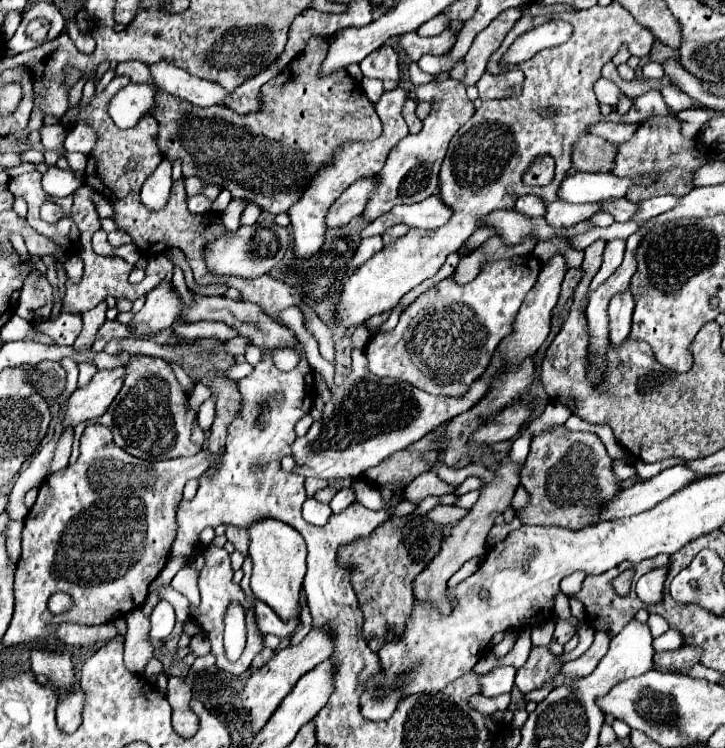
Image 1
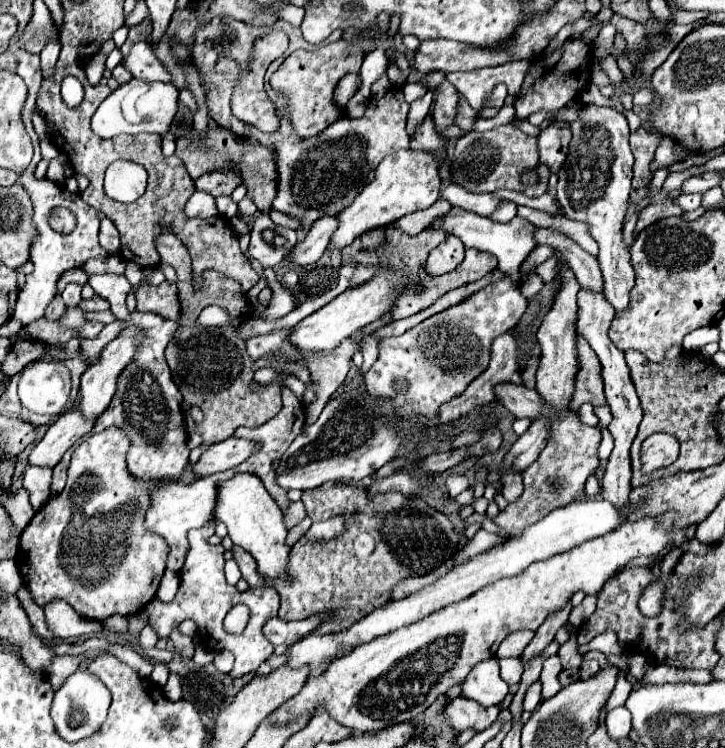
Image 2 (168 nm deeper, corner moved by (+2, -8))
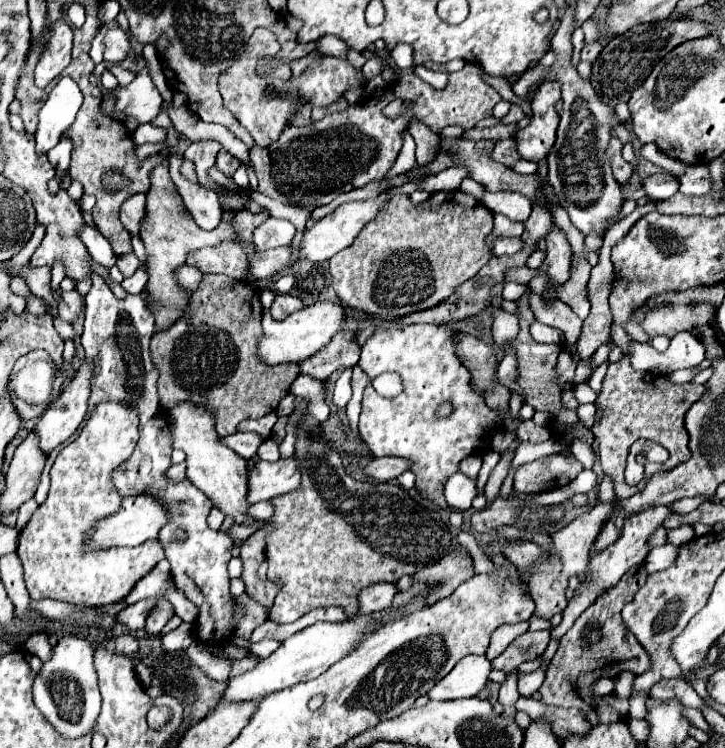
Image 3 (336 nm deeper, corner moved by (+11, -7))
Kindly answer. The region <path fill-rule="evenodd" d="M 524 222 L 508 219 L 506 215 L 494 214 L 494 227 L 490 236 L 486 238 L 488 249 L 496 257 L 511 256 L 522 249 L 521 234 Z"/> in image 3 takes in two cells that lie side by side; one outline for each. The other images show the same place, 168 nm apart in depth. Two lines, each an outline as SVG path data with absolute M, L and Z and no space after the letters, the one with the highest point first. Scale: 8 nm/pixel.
M494 214L494 227L490 236L486 238L488 249L492 250L491 238L498 236L521 237L524 230L524 222L516 222L508 219L506 215Z
M498 236L491 238L492 255L496 257L511 256L522 249L522 239L519 237Z

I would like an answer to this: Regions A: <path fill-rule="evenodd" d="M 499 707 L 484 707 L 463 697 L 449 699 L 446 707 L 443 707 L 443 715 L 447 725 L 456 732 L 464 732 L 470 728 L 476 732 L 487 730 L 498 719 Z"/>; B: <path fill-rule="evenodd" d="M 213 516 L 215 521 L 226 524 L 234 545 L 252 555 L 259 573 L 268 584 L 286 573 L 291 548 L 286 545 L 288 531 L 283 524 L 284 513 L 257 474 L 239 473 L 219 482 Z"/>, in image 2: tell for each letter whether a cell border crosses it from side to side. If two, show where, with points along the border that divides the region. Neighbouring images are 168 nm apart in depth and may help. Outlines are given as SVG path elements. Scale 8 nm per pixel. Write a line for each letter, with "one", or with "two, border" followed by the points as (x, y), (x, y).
A: one
B: one

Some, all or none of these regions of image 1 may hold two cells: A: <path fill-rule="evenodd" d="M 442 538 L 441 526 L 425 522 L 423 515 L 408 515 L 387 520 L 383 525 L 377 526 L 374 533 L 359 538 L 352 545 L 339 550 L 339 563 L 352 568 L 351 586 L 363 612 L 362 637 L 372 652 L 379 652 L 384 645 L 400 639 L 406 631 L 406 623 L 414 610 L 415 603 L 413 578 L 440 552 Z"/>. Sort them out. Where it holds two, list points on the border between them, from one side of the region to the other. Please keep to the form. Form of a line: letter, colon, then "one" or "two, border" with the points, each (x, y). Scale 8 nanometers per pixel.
A: one

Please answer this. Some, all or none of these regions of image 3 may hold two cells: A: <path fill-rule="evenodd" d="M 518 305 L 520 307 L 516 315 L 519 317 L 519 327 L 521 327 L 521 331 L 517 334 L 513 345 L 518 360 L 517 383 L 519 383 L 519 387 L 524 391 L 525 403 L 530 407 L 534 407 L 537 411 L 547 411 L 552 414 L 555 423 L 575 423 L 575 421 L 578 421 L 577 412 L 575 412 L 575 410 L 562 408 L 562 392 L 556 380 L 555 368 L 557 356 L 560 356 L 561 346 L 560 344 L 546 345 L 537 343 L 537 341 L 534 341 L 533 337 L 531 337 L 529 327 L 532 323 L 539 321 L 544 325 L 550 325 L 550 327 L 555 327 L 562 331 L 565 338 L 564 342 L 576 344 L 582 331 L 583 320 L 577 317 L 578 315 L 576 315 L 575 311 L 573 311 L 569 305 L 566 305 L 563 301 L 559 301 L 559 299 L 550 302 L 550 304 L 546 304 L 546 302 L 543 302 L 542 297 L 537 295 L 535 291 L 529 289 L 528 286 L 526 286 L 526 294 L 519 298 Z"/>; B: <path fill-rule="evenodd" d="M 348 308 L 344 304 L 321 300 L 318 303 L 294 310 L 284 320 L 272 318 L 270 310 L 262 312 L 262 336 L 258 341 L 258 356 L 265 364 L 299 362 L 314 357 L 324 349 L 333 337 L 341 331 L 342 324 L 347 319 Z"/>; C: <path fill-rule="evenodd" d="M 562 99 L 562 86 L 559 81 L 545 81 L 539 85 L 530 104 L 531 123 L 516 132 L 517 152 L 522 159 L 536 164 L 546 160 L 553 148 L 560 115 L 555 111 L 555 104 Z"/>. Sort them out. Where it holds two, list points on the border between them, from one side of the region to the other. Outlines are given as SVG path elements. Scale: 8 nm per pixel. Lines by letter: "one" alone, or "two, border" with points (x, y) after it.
A: two, border (525, 294), (529, 308), (535, 322)
B: one
C: one

